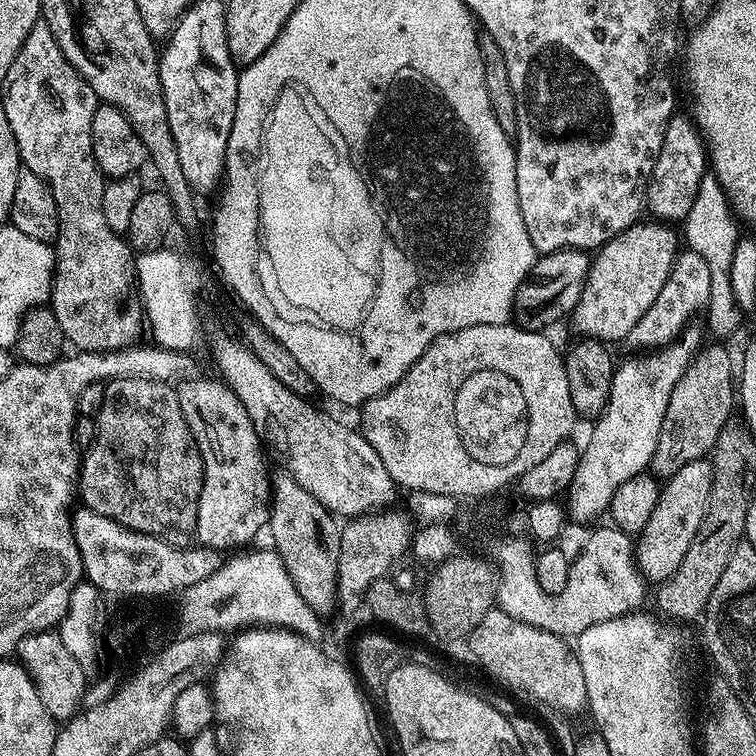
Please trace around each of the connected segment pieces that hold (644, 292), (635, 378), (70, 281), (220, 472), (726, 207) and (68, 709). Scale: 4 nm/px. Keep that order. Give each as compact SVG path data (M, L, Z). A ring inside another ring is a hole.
M651 222L631 224L622 234L610 238L591 257L592 266L588 271L586 286L578 306L572 312L570 320L581 328L593 340L613 342L627 341L630 330L638 326L638 318L654 306L672 264L678 255L682 240L671 223Z
M693 326L685 327L682 335L675 342L667 346L657 347L655 350L645 351L640 356L632 356L629 360L619 361L616 364L616 373L610 386L610 398L603 412L595 417L592 428L592 437L588 445L583 445L578 462L578 470L572 479L572 486L566 496L566 506L570 516L578 523L584 524L595 516L604 516L608 511L608 503L614 498L614 490L622 486L639 472L645 471L654 458L655 446L658 443L658 434L662 427L662 418L665 417L667 402L674 391L675 383L682 378L683 372L693 359L694 353L701 347L700 332Z
M41 22L26 34L10 74L3 85L6 118L10 118L10 130L14 130L14 142L18 142L20 162L38 178L50 186L54 194L54 206L58 206L58 234L54 241L56 269L52 272L52 299L50 307L65 341L73 349L82 352L105 352L115 348L127 348L141 339L141 328L146 317L138 295L134 249L121 233L110 230L106 214L102 214L102 194L106 177L94 158L92 145L92 119L98 107L94 90L74 70L74 66L62 54L54 34Z
M189 380L179 385L178 402L182 406L182 414L190 426L192 436L200 451L204 463L204 481L202 494L198 498L198 522L195 539L203 547L215 550L240 550L255 538L259 532L265 531L270 511L270 472L264 466L265 453L246 410L239 398L228 389L227 385L217 380Z
M706 172L699 183L698 193L695 195L694 203L690 213L682 222L682 238L691 252L701 254L709 265L710 273L710 298L706 305L708 311L708 326L713 337L724 338L734 333L742 319L740 308L733 298L733 287L730 285L730 267L733 262L734 246L740 239L740 233L736 226L737 219L724 188L717 180L715 173Z
M59 631L35 632L18 642L14 653L15 659L28 671L28 676L38 690L38 698L42 698L42 706L46 706L46 714L50 714L57 722L67 722L81 711L84 700L84 687L89 677L78 666L78 662L70 655L70 650L62 643Z

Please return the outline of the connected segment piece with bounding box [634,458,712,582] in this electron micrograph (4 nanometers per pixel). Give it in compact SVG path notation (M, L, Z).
M711 459L686 462L673 476L667 477L660 491L658 506L650 516L650 522L638 533L635 541L636 563L647 581L661 582L671 578L686 550L690 547L699 526L702 524L703 512L710 498L712 482Z

